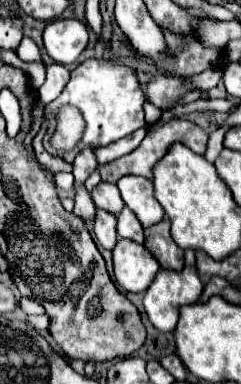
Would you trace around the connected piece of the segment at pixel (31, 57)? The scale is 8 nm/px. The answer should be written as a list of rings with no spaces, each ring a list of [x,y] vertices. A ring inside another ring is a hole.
[[[28,36],[22,38],[20,48],[18,48],[18,58],[24,62],[40,62],[40,50],[32,38]]]

